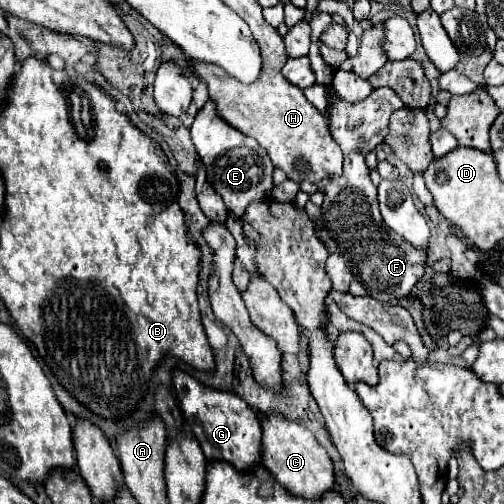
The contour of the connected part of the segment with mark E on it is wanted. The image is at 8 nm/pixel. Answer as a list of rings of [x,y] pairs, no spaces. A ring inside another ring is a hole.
[[[207,100],[207,104],[197,112],[197,116],[191,124],[191,138],[197,148],[197,154],[201,156],[203,164],[207,168],[209,182],[221,194],[227,210],[235,218],[245,212],[249,202],[271,196],[273,164],[271,164],[267,152],[253,138],[241,134],[237,128],[233,128],[225,120],[221,120],[215,110],[213,100]]]

